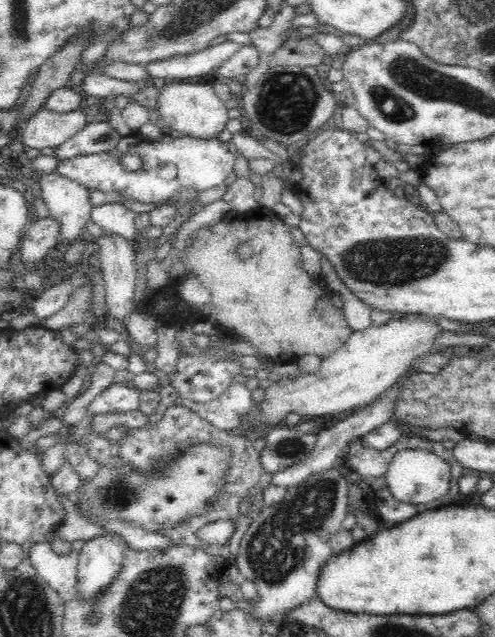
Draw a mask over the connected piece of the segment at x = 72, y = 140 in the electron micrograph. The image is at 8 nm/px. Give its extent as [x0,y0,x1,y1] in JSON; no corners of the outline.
[53,121,121,160]

